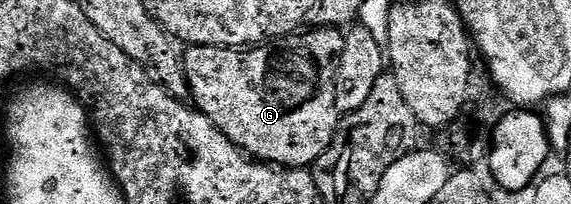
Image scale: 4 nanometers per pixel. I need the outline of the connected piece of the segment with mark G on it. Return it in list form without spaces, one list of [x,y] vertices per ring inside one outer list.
[[[315,27],[314,29],[304,30],[302,33],[286,36],[272,42],[270,46],[252,45],[246,49],[236,49],[234,47],[196,47],[191,45],[183,53],[183,71],[187,74],[190,98],[195,98],[194,106],[202,111],[205,117],[209,117],[209,121],[217,129],[221,129],[221,133],[225,133],[225,137],[229,137],[229,141],[233,141],[233,145],[240,147],[256,161],[274,163],[276,167],[302,167],[307,169],[319,160],[321,153],[325,153],[325,149],[329,149],[335,131],[339,127],[341,113],[337,110],[335,69],[344,49],[345,34],[340,28]]]

